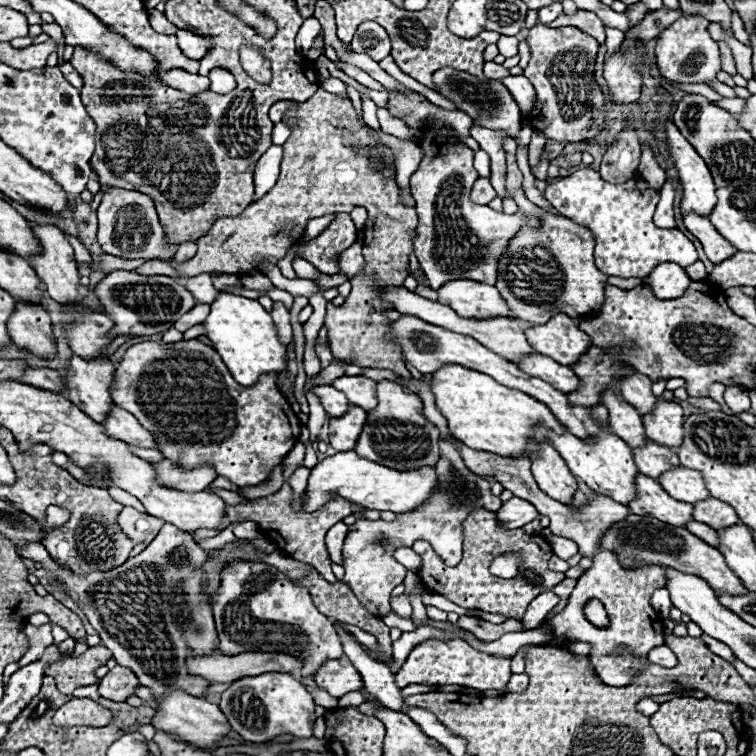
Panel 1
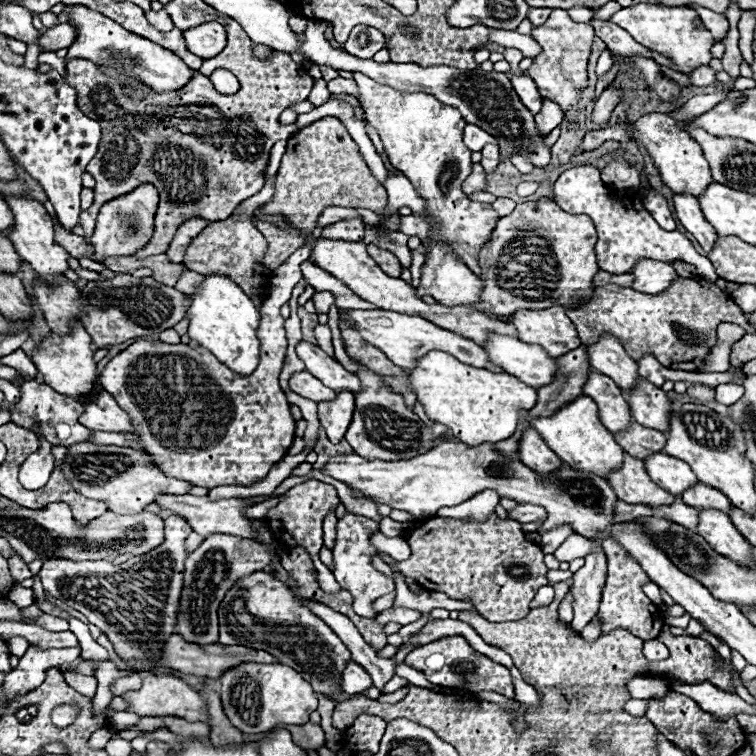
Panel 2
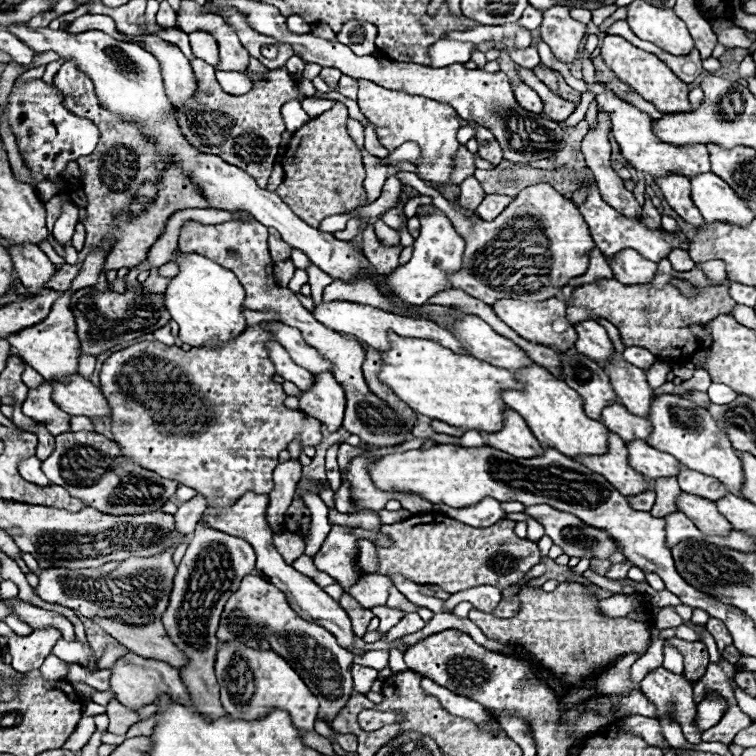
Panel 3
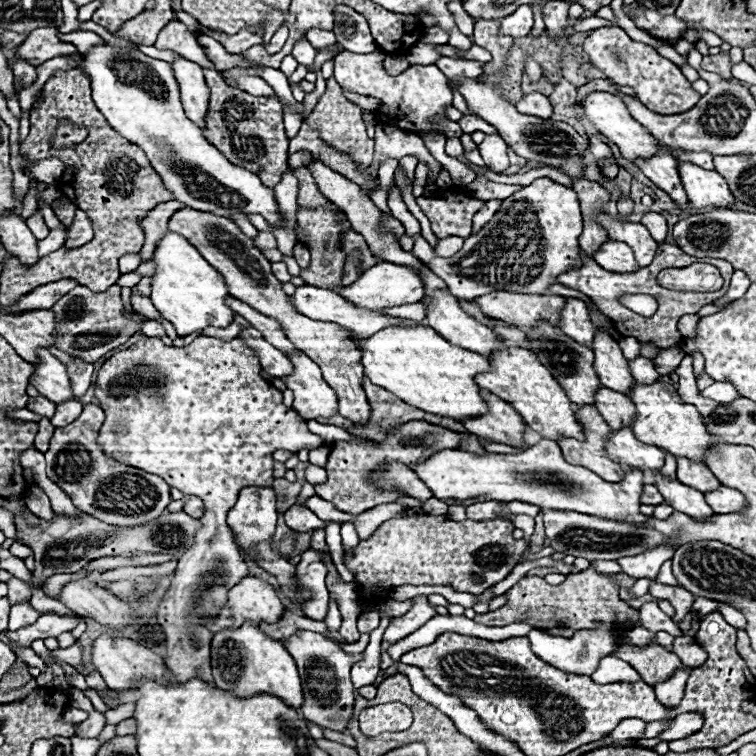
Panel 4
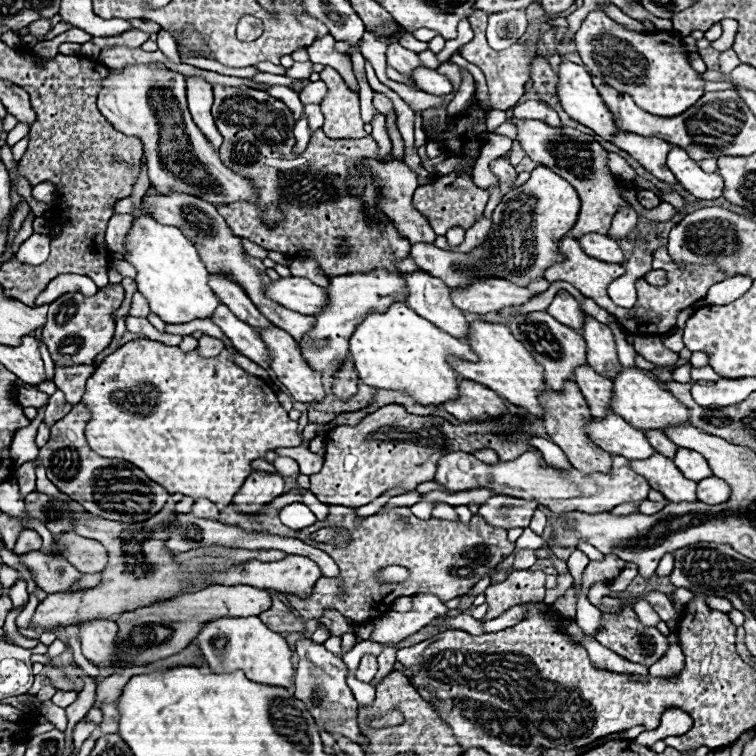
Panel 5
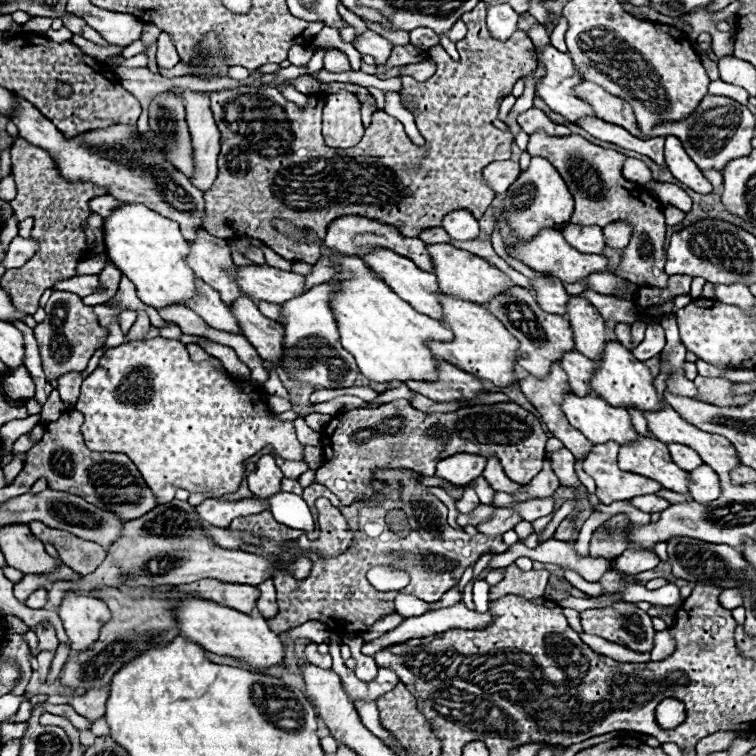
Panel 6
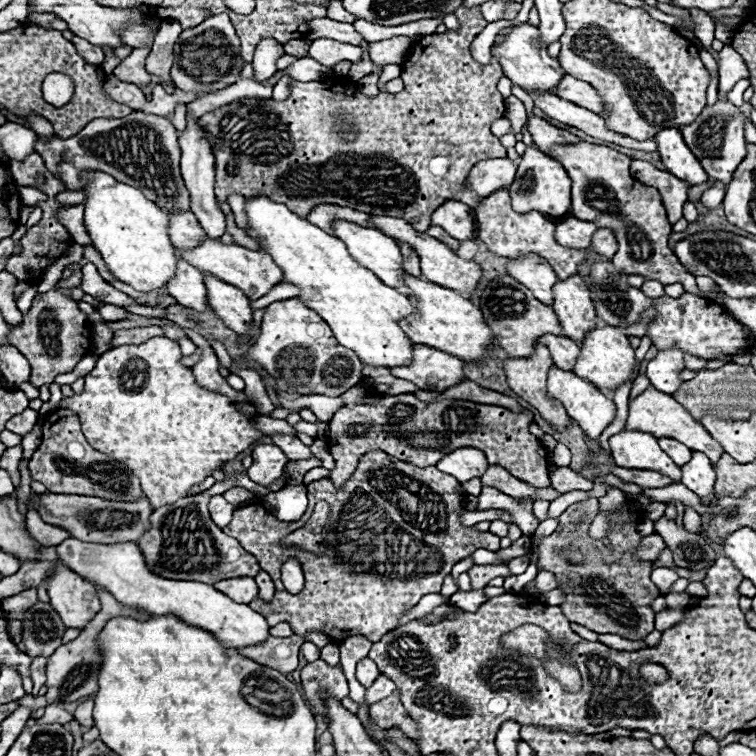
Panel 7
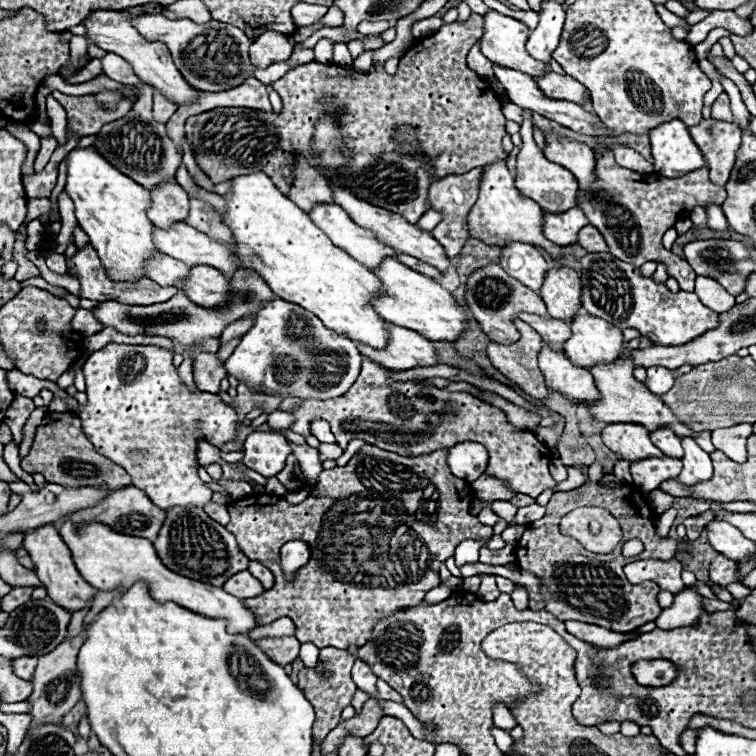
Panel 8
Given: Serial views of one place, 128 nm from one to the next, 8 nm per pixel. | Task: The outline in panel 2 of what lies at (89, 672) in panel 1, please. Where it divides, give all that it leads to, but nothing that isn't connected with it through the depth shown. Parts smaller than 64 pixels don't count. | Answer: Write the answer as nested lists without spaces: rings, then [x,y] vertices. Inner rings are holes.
[[[64,674],[68,686],[72,686],[74,690],[78,690],[80,694],[94,698],[96,694],[96,678],[94,676],[80,676],[80,674]]]

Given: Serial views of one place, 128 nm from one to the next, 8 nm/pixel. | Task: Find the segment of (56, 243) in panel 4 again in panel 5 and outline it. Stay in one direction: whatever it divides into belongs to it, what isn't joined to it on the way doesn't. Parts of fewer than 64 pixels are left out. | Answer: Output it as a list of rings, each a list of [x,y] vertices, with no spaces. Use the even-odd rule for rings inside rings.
[[[32,234],[26,242],[20,244],[18,252],[14,254],[14,258],[22,264],[40,264],[48,258],[48,250],[50,250],[50,240],[52,236],[46,234]]]

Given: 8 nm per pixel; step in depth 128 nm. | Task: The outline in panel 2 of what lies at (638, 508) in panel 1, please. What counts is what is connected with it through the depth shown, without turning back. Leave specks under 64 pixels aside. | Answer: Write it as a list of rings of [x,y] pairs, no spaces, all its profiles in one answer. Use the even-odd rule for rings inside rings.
[[[624,452],[622,466],[612,470],[612,474],[608,474],[608,482],[614,488],[616,496],[628,504],[648,502],[648,506],[656,508],[656,506],[672,502],[672,494],[666,492],[664,488],[656,486],[648,478],[642,462],[634,456],[630,456],[628,452]]]

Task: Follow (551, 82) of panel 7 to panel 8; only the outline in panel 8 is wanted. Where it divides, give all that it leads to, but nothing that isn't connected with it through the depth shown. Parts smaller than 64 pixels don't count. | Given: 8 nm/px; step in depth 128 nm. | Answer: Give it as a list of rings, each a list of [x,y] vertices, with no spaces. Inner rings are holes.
[[[488,10],[484,14],[484,34],[480,40],[480,50],[488,60],[500,66],[514,68],[530,76],[544,74],[546,66],[542,62],[536,62],[526,52],[528,34],[530,30],[522,22],[496,10]]]

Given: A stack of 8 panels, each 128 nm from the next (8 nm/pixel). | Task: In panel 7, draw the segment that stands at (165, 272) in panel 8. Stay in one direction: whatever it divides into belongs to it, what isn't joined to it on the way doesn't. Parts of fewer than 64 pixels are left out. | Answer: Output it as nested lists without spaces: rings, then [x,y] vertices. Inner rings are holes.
[[[180,260],[176,266],[176,274],[164,284],[164,290],[178,300],[178,304],[194,308],[194,310],[210,310],[206,304],[206,286],[200,270]]]

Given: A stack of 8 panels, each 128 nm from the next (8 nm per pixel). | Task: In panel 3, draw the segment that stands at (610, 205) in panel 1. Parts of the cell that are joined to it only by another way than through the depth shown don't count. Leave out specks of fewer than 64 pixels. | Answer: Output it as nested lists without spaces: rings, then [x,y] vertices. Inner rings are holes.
[[[588,186],[590,188],[590,194],[586,198],[586,202],[582,206],[578,206],[578,210],[582,212],[590,232],[592,232],[592,238],[596,242],[596,246],[604,252],[606,258],[610,258],[614,252],[622,250],[622,248],[634,248],[638,250],[646,260],[652,260],[652,262],[660,262],[660,258],[666,258],[670,254],[672,248],[680,246],[680,248],[688,248],[688,242],[680,242],[676,238],[676,234],[660,234],[660,232],[652,232],[650,228],[646,228],[642,222],[632,222],[628,220],[626,216],[622,216],[620,212],[616,212],[614,208],[610,208],[602,198],[600,198],[600,192],[596,186]],[[710,260],[710,262],[704,262],[702,268],[710,280],[710,286],[724,282],[724,276],[726,276],[726,264],[724,262],[712,262]]]

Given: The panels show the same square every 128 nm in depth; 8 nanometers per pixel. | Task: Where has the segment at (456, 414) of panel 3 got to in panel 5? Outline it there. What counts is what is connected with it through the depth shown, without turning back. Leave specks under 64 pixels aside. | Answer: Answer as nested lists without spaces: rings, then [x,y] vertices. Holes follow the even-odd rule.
[[[394,302],[390,304],[390,308],[382,314],[378,312],[370,312],[354,330],[352,338],[350,338],[350,352],[354,358],[354,366],[358,370],[358,376],[364,384],[374,386],[378,390],[408,390],[416,402],[420,404],[444,404],[448,398],[456,398],[458,394],[458,374],[452,370],[452,366],[448,366],[446,356],[448,354],[456,354],[458,358],[466,358],[466,360],[476,360],[476,354],[472,354],[470,346],[454,336],[450,336],[448,332],[440,330],[438,326],[434,326],[432,322],[420,318],[414,310],[410,310],[404,302]]]

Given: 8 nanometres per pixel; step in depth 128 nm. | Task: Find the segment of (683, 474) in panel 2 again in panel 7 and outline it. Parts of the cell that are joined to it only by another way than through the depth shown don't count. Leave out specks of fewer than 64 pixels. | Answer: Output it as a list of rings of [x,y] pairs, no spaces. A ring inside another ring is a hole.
[[[552,366],[548,370],[548,392],[550,392],[550,398],[556,398],[564,404],[568,416],[572,420],[576,420],[580,424],[580,428],[588,434],[588,438],[598,438],[602,434],[602,430],[612,422],[614,418],[614,412],[616,412],[616,406],[610,398],[606,398],[594,384],[590,384],[588,380],[582,380],[578,378],[574,372],[566,372],[566,370],[560,370],[558,366]]]

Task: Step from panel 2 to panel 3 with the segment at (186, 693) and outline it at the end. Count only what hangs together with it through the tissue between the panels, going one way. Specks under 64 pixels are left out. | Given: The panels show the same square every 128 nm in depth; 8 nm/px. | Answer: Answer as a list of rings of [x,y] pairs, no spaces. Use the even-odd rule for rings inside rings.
[[[128,652],[114,662],[110,672],[112,672],[110,690],[128,708],[140,708],[144,704],[152,704],[152,702],[156,702],[156,694],[168,694],[170,698],[176,698],[176,702],[190,704],[190,696],[188,696],[188,692],[180,680],[178,668],[174,668],[166,662],[144,658],[144,656],[138,656],[134,652]]]

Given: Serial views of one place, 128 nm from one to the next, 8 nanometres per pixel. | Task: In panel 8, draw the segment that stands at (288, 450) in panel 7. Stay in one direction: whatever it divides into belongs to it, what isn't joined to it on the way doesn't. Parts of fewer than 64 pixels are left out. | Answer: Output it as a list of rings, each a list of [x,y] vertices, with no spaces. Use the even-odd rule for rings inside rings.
[[[292,444],[292,454],[296,454],[302,470],[304,470],[304,476],[308,480],[316,480],[318,474],[322,472],[322,462],[320,462],[320,452],[316,448],[310,448],[310,446],[296,446]]]

